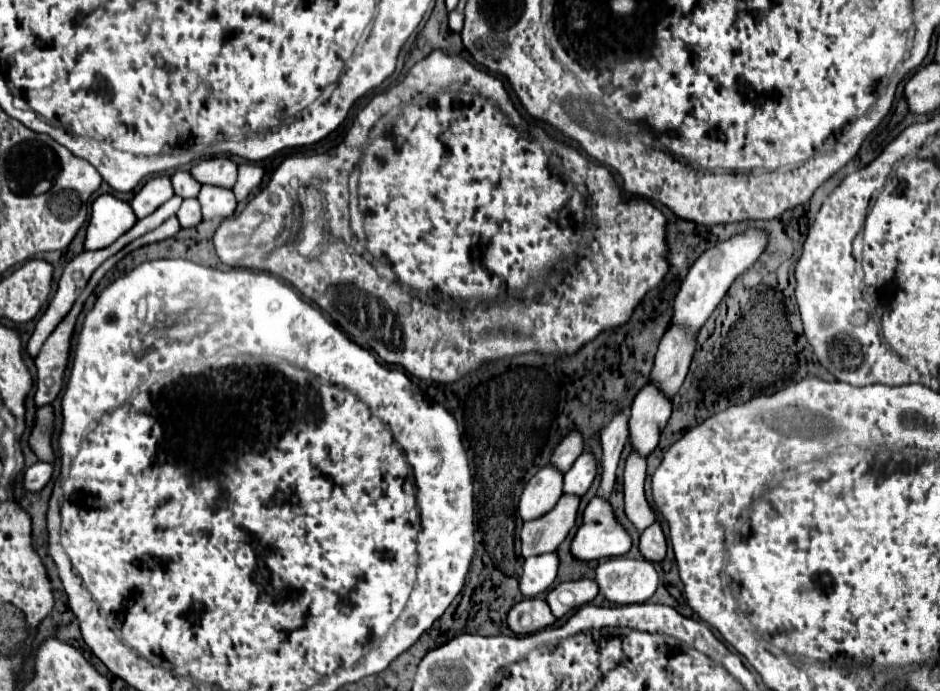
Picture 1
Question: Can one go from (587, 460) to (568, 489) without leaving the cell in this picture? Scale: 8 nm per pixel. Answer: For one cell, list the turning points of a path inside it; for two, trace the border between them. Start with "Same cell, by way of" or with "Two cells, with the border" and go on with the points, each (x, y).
Same cell, by way of (574, 474)

